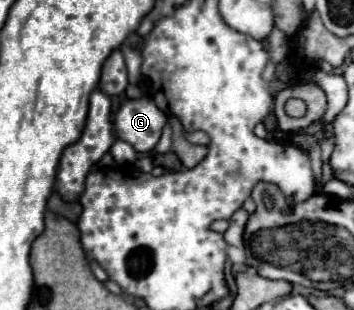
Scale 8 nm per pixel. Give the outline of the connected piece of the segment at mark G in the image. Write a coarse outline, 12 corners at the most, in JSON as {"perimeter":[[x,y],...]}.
{"perimeter":[[151,97],[125,99],[115,133],[149,153],[167,123]]}

